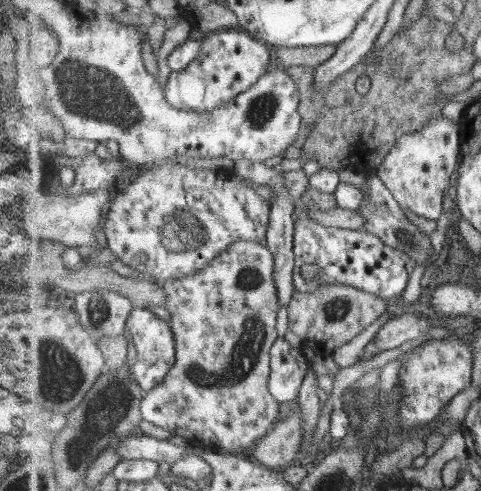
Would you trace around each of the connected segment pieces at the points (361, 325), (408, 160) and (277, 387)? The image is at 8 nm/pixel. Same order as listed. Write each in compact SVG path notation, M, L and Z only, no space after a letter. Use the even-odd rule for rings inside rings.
M315 283L309 292L295 292L288 312L288 329L300 337L303 344L314 345L320 352L339 348L371 326L387 308L387 300L345 283Z
M442 117L433 120L423 130L411 133L397 140L396 148L380 164L377 176L389 187L404 210L439 222L444 215L443 194L451 184L451 174L457 168L457 157L460 157L461 127L459 122Z
M279 337L271 347L272 374L269 390L279 402L299 398L302 384L310 369L310 359L303 348L293 348L284 337Z

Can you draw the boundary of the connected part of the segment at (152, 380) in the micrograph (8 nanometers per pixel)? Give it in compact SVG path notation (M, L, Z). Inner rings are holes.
M133 308L127 319L126 334L129 340L128 366L133 379L144 392L153 390L163 382L176 364L176 340L169 321L162 320L153 308Z

